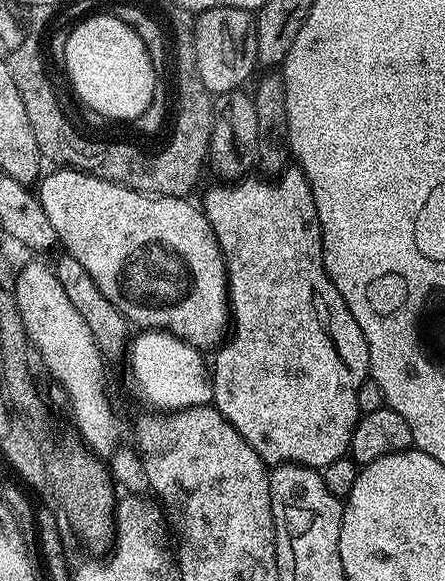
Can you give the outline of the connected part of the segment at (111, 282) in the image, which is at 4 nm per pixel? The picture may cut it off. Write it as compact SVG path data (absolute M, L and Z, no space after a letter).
M55 168L53 170L55 171L52 174L47 172L42 175L37 186L37 193L41 200L41 208L45 208L45 213L49 216L49 220L57 232L58 245L63 246L62 249L73 255L80 264L85 264L85 272L89 272L89 276L93 276L97 288L101 288L101 292L105 292L105 296L111 303L126 316L128 323L135 325L136 322L139 328L148 330L167 330L171 334L177 334L181 340L185 340L191 346L198 346L204 352L218 347L224 341L229 330L227 269L223 263L223 253L217 244L217 236L211 231L209 220L203 215L202 209L194 201L169 195L159 197L155 194L143 194L141 191L131 190L119 183L99 179L85 170L72 168Z

